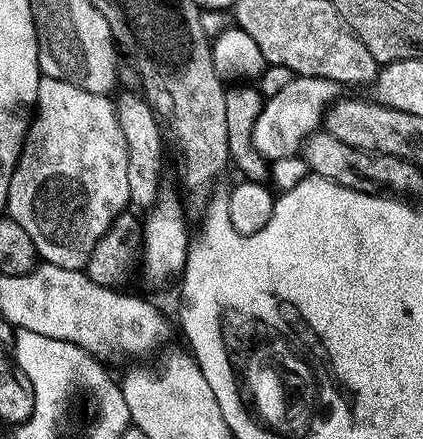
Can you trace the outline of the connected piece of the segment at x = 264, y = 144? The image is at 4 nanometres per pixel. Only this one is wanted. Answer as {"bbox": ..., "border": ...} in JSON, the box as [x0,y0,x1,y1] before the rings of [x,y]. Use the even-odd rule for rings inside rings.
{"bbox":[253,75,339,163],"border":[[[293,75],[290,82],[274,97],[262,104],[253,128],[253,146],[259,155],[272,163],[284,157],[294,156],[305,140],[322,128],[327,108],[339,97],[339,86],[331,79],[299,77]]]}

